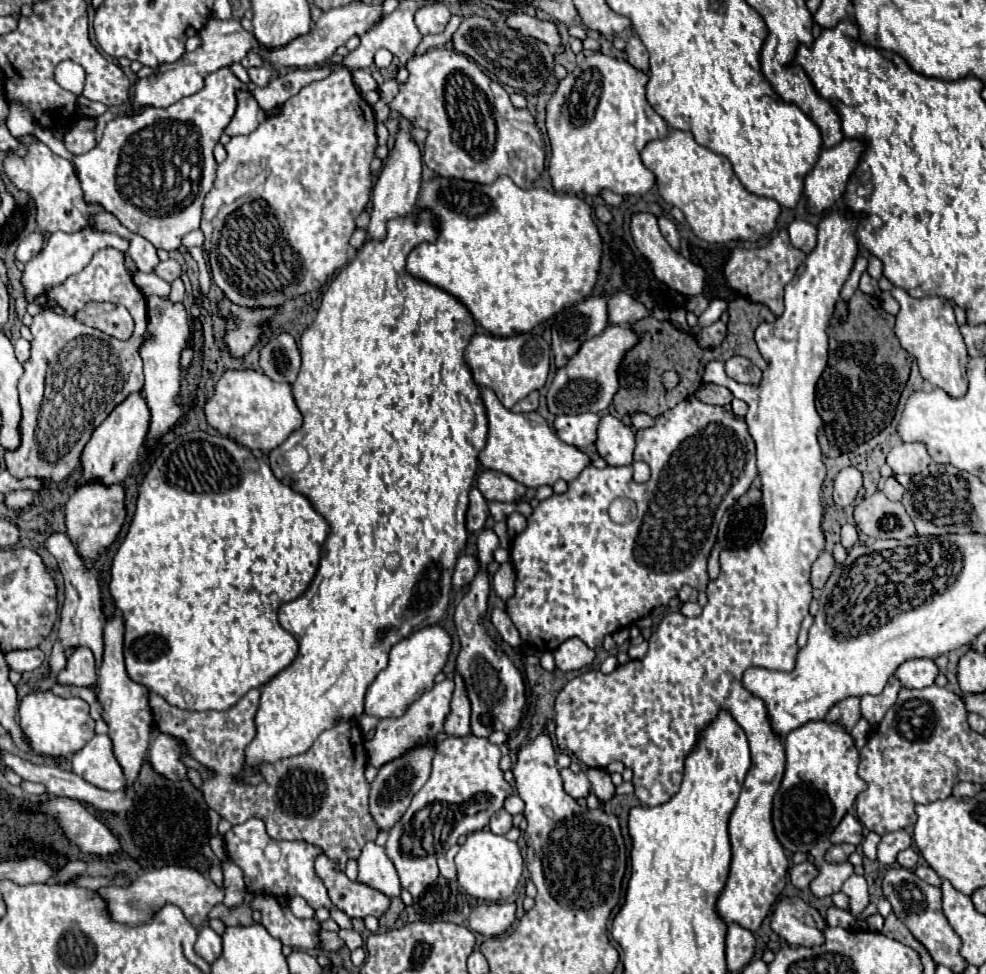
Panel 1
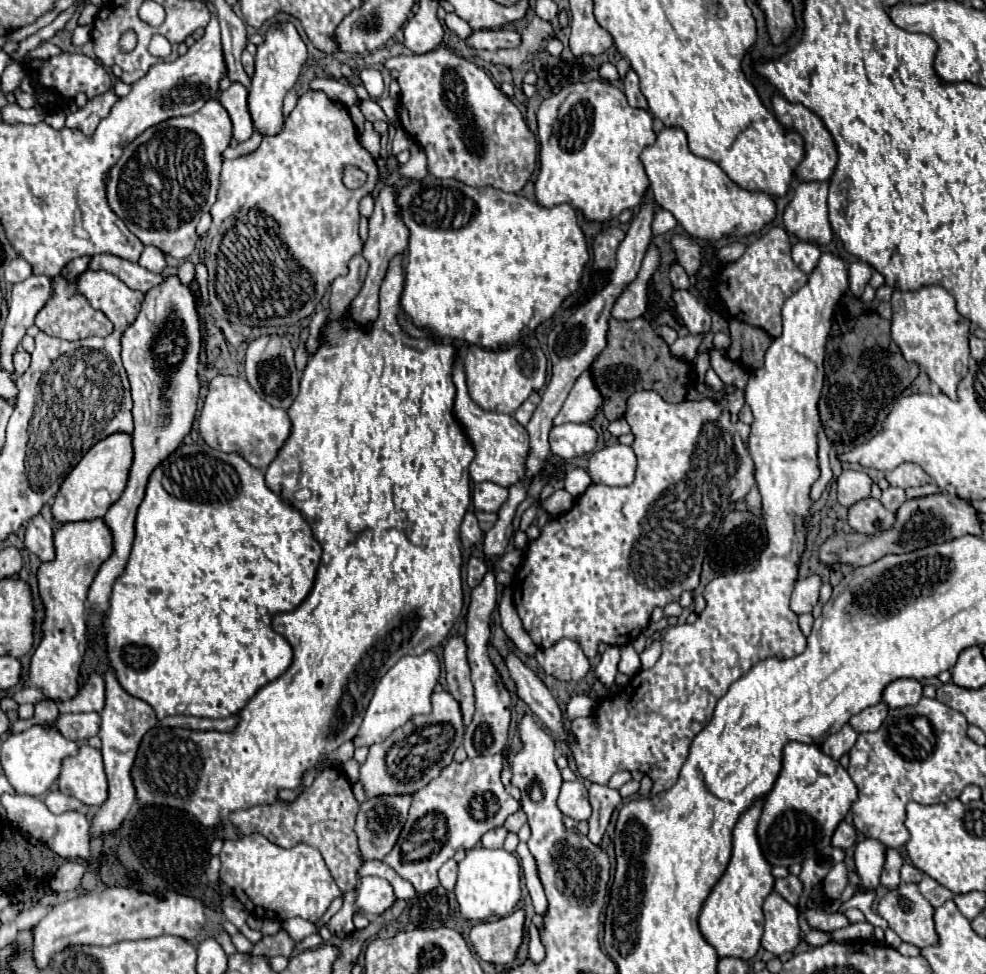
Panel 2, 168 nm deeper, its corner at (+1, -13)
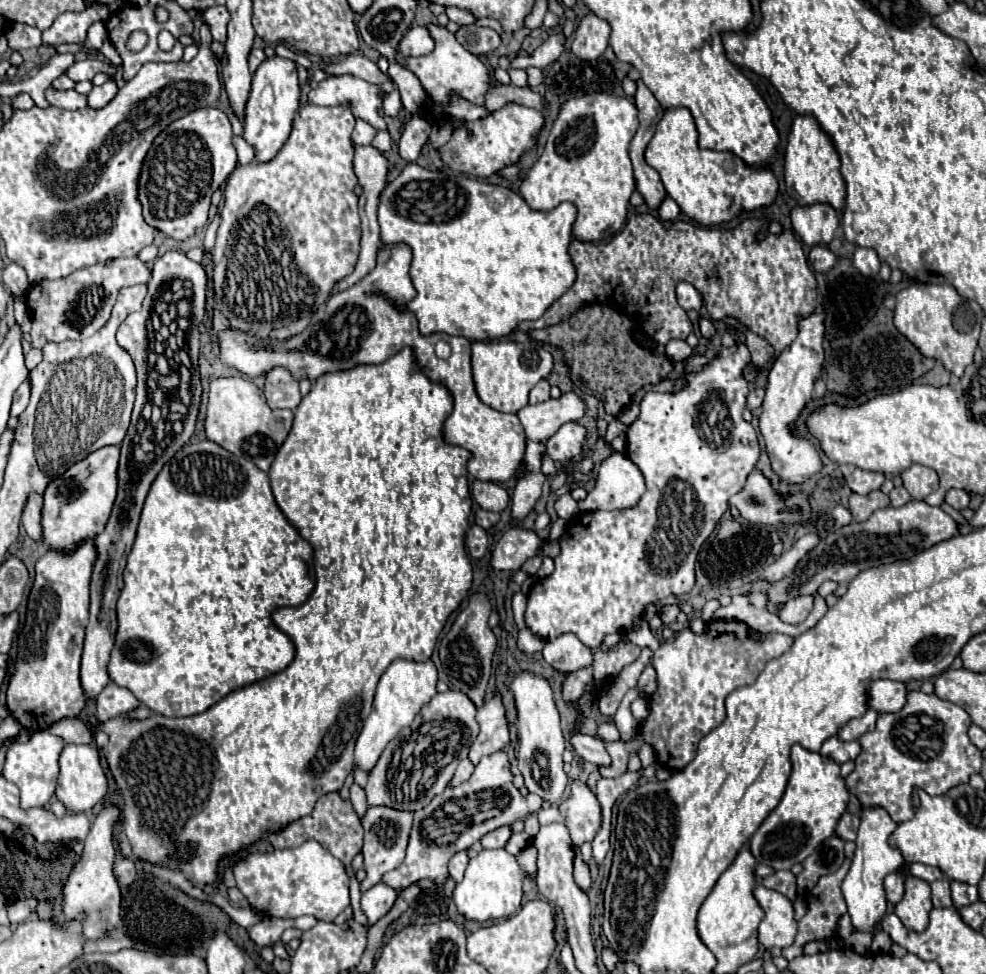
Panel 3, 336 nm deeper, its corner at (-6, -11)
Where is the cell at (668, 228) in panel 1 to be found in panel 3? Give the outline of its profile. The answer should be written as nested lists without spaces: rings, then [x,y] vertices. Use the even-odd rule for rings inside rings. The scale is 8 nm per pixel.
[[[681,280],[677,284],[677,300],[685,310],[699,310],[699,306],[701,306],[701,294],[687,280]]]

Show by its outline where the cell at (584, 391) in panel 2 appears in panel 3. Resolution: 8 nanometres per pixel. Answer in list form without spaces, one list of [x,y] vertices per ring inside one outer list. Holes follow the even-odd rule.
[[[575,392],[561,394],[559,398],[549,398],[541,404],[529,404],[517,412],[527,440],[541,440],[545,442],[551,438],[563,424],[577,422],[585,416],[587,408],[581,396]]]

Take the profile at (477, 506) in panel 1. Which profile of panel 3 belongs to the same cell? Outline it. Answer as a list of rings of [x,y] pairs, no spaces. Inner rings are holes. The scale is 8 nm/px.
[[[473,524],[469,530],[467,530],[467,540],[465,540],[465,546],[469,550],[469,554],[473,558],[483,558],[485,552],[487,552],[487,532]]]

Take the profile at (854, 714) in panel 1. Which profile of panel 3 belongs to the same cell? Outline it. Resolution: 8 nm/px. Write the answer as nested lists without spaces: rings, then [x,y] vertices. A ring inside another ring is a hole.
[[[837,736],[825,740],[825,744],[821,746],[819,754],[821,756],[829,756],[831,760],[835,760],[837,764],[843,764],[847,760],[855,760],[861,752],[861,744],[859,740],[851,740],[851,742],[843,742]]]

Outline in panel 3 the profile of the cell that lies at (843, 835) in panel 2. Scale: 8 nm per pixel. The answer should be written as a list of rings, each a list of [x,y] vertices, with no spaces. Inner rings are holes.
[[[845,812],[837,824],[837,830],[835,834],[841,838],[841,840],[855,840],[855,834],[857,834],[857,828],[859,828],[859,818]]]

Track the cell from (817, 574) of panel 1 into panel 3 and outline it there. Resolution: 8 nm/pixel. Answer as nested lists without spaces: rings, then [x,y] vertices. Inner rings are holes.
[[[803,594],[803,596],[791,598],[785,604],[785,608],[779,612],[779,618],[787,624],[801,624],[811,612],[813,600],[815,600],[815,594]]]

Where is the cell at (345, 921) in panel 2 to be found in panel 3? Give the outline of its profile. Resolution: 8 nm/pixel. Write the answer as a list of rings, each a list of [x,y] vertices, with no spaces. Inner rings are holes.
[[[369,806],[367,808],[365,816],[361,818],[361,824],[365,830],[365,836],[363,836],[363,860],[365,860],[365,864],[363,864],[363,868],[367,872],[365,880],[361,882],[361,892],[369,890],[377,882],[381,882],[385,872],[397,868],[397,864],[401,864],[401,860],[405,858],[411,820],[413,820],[413,812],[407,812],[407,810],[395,810],[389,806]]]

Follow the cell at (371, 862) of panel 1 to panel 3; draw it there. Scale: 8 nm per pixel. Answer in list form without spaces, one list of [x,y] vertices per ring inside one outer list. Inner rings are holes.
[[[379,882],[373,888],[369,888],[361,896],[361,908],[363,908],[363,912],[367,914],[367,920],[369,920],[367,926],[371,926],[379,918],[383,918],[391,910],[395,900],[397,900],[397,890],[393,890],[385,882]]]

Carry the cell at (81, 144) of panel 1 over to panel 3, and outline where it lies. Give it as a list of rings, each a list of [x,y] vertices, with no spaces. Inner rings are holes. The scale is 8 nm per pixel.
[[[113,80],[111,82],[105,82],[103,86],[95,86],[87,94],[87,106],[93,108],[93,110],[99,110],[99,108],[107,106],[115,96],[117,96],[117,84]]]

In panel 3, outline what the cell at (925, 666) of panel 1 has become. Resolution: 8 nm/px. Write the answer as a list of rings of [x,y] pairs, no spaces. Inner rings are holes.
[[[875,680],[869,686],[869,706],[877,712],[899,712],[907,704],[907,684]]]

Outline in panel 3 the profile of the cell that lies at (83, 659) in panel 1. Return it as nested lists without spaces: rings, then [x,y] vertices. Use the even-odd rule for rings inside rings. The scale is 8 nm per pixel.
[[[109,682],[97,696],[97,720],[103,722],[119,714],[127,714],[137,704],[139,704],[137,698],[127,688],[121,688],[115,682]]]

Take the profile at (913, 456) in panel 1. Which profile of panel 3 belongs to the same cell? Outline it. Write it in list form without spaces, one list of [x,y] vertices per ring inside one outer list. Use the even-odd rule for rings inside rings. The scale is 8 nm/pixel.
[[[913,464],[907,470],[903,470],[901,480],[905,490],[913,496],[913,500],[923,500],[939,488],[937,472],[933,472],[933,468],[927,468],[923,464]]]

